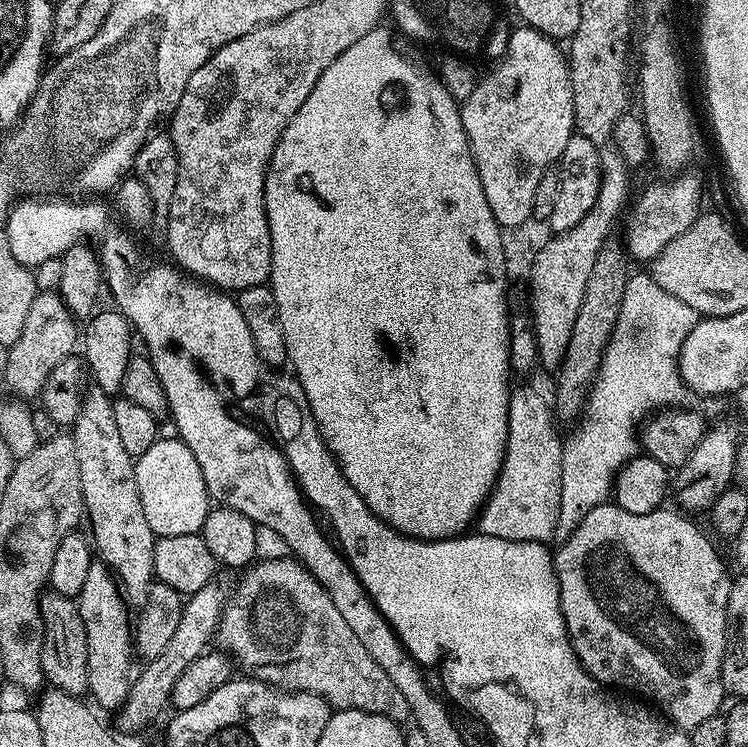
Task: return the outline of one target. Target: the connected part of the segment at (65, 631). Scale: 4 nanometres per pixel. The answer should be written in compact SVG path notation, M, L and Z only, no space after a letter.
M51 590L45 591L40 598L40 613L44 623L42 642L42 670L45 681L51 687L62 690L71 696L83 697L88 690L88 671L86 658L86 626L82 626L80 605L71 596L63 596Z

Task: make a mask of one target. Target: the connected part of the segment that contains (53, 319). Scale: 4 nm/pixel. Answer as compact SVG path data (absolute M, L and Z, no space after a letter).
M37 291L34 303L26 314L26 322L22 326L22 335L18 342L7 349L4 360L4 384L16 398L22 396L39 397L42 386L46 386L46 378L50 378L50 370L58 366L58 362L69 359L78 348L78 320L65 306L58 291Z

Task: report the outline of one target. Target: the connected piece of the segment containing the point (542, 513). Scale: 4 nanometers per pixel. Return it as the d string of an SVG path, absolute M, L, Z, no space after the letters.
M536 388L511 389L508 398L508 441L504 461L492 492L478 513L478 532L490 538L506 538L510 542L551 541L558 522L559 504L562 502L562 458L564 444L556 433L557 417L553 405Z

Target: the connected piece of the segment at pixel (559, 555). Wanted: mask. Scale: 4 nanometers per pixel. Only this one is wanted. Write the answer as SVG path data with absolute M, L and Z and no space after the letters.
M614 502L599 504L578 522L577 528L559 545L560 549L555 549L554 563L566 630L572 640L572 649L580 665L602 686L615 686L617 689L629 688L632 692L641 692L642 695L649 696L653 700L651 703L677 728L691 730L698 727L701 722L706 722L706 718L717 715L725 707L726 693L720 671L730 639L728 603L732 580L724 569L715 546L704 537L703 530L694 521L687 520L689 517L683 511L675 511L671 512L668 506L662 506L650 514L630 514L630 510L622 510Z

